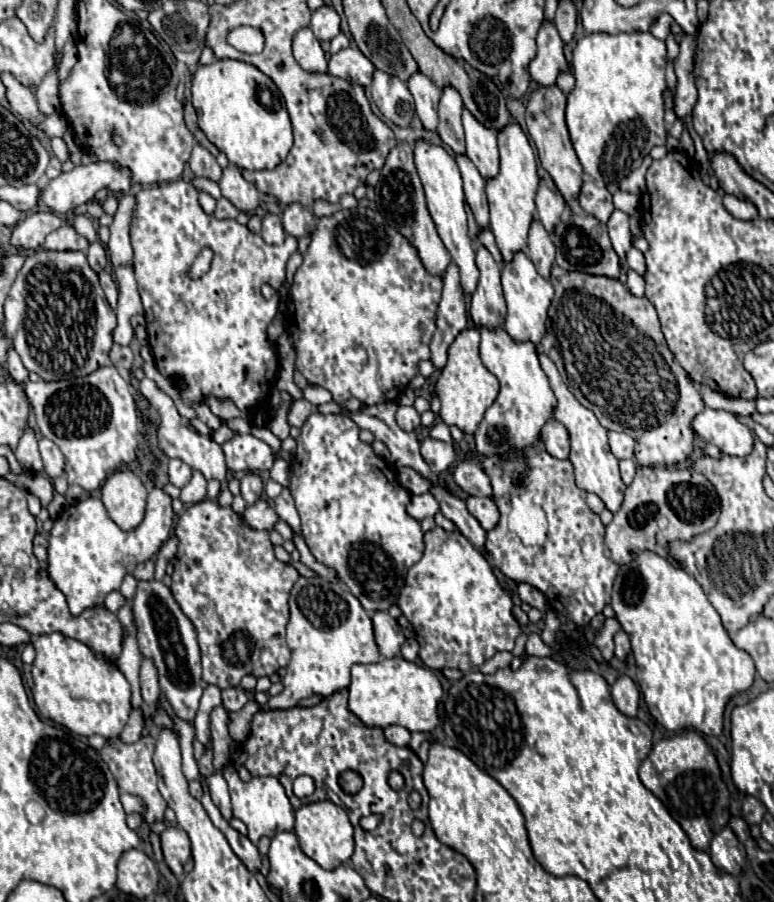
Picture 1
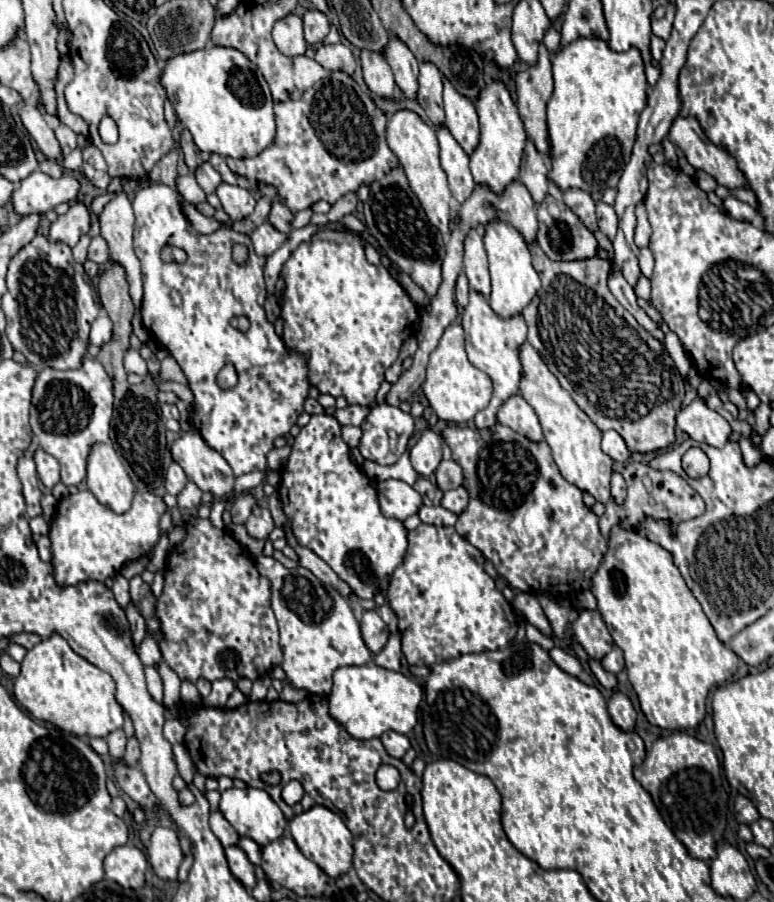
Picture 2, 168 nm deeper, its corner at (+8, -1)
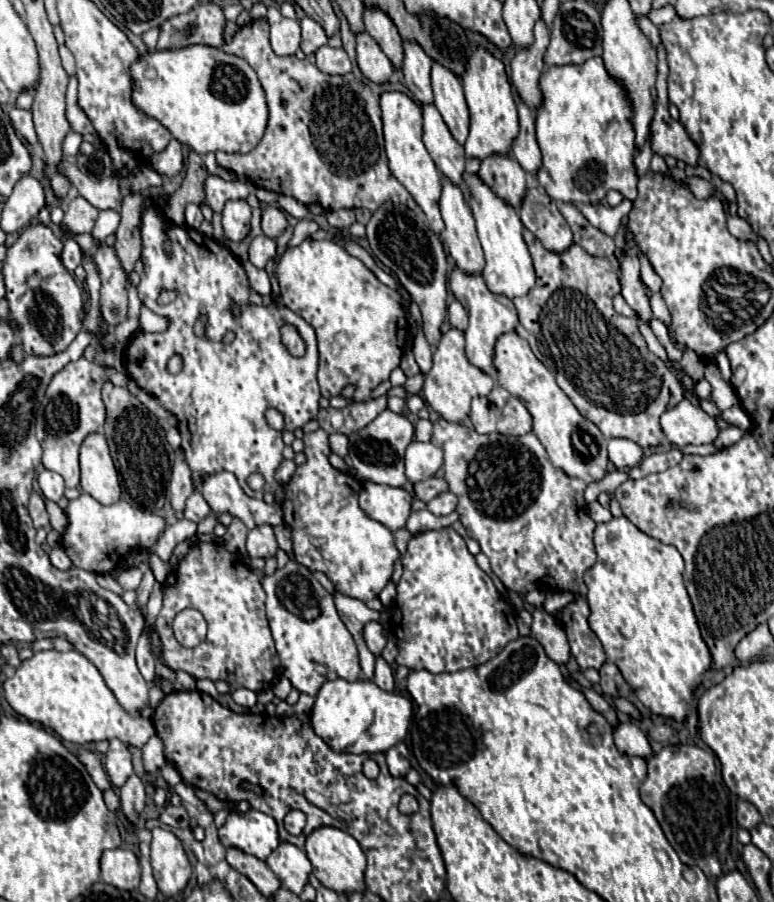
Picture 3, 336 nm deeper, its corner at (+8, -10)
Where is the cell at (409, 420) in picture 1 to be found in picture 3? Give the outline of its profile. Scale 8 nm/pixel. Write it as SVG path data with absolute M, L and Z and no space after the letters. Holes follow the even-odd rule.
M391 409L381 411L381 415L373 419L373 423L349 435L347 455L351 459L351 467L355 469L353 475L359 481L373 481L373 483L389 485L389 487L403 487L407 483L405 467L403 467L403 453L411 441L413 441L413 425L409 423L409 419L393 413Z

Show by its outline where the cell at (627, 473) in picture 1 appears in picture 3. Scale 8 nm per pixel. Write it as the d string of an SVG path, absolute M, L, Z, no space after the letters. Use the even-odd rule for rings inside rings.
M625 517L611 519L609 523L595 527L595 549L597 561L585 573L591 631L601 641L607 659L619 667L621 675L647 709L655 715L685 721L693 687L711 669L711 653L701 639L693 607L683 585L683 557L673 545L665 545L659 539L645 535Z

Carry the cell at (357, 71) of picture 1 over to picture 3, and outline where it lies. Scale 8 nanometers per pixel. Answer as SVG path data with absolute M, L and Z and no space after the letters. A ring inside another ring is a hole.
M325 45L315 55L319 57L317 67L327 75L347 75L351 71L351 61L343 49L333 49Z

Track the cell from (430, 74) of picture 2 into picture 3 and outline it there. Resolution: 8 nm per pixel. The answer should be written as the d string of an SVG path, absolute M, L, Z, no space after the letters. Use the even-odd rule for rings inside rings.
M403 41L403 75L407 89L419 103L433 103L433 91L429 87L431 59L425 55L419 43Z

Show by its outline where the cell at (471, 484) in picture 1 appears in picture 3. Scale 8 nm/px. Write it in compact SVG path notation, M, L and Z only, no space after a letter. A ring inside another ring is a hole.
M431 477L431 479L425 479L425 481L419 481L413 485L413 495L425 503L429 503L435 495L447 491L447 483L445 479L437 479L437 477Z

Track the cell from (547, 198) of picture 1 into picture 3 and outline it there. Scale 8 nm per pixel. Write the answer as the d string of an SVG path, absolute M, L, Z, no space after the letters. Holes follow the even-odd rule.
M519 101L517 113L519 113L519 133L517 139L513 139L511 155L521 163L525 171L535 175L537 169L541 167L541 151L535 139L535 111L527 107L523 101Z

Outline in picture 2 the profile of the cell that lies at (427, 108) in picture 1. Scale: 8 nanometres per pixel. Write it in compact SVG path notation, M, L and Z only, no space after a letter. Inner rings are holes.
M389 38L387 46L387 62L393 70L395 82L409 100L417 100L417 70L419 62L411 54L411 50L397 38Z

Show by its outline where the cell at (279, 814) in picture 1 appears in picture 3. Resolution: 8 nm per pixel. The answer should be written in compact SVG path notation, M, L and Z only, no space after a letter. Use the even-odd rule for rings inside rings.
M261 811L229 813L225 825L219 829L219 839L225 847L241 849L257 859L267 859L279 845L275 819Z

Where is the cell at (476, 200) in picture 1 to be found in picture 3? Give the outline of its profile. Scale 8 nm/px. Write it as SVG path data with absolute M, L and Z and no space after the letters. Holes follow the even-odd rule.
M423 103L423 143L433 157L437 169L449 177L455 185L461 185L465 171L465 153L463 145L459 145L451 131L445 127L445 121L433 103Z

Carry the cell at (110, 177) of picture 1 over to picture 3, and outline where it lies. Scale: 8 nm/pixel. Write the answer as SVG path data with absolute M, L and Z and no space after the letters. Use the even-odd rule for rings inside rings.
M31 175L23 177L17 183L17 187L13 187L13 193L9 195L7 205L3 205L1 229L5 233L21 231L37 217L43 205L45 205L45 195L39 181Z

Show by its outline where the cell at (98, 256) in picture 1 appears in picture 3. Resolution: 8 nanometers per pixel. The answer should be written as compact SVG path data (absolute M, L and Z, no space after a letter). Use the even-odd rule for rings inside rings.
M67 239L65 245L63 245L63 253L61 253L61 261L63 265L73 271L77 265L81 265L83 257L81 257L81 247L73 241L73 239Z

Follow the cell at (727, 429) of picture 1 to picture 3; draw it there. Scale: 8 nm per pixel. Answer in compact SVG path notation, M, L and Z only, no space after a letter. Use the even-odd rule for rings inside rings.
M681 399L673 409L667 409L661 415L661 429L667 441L677 447L713 443L719 433L715 419L689 399Z

